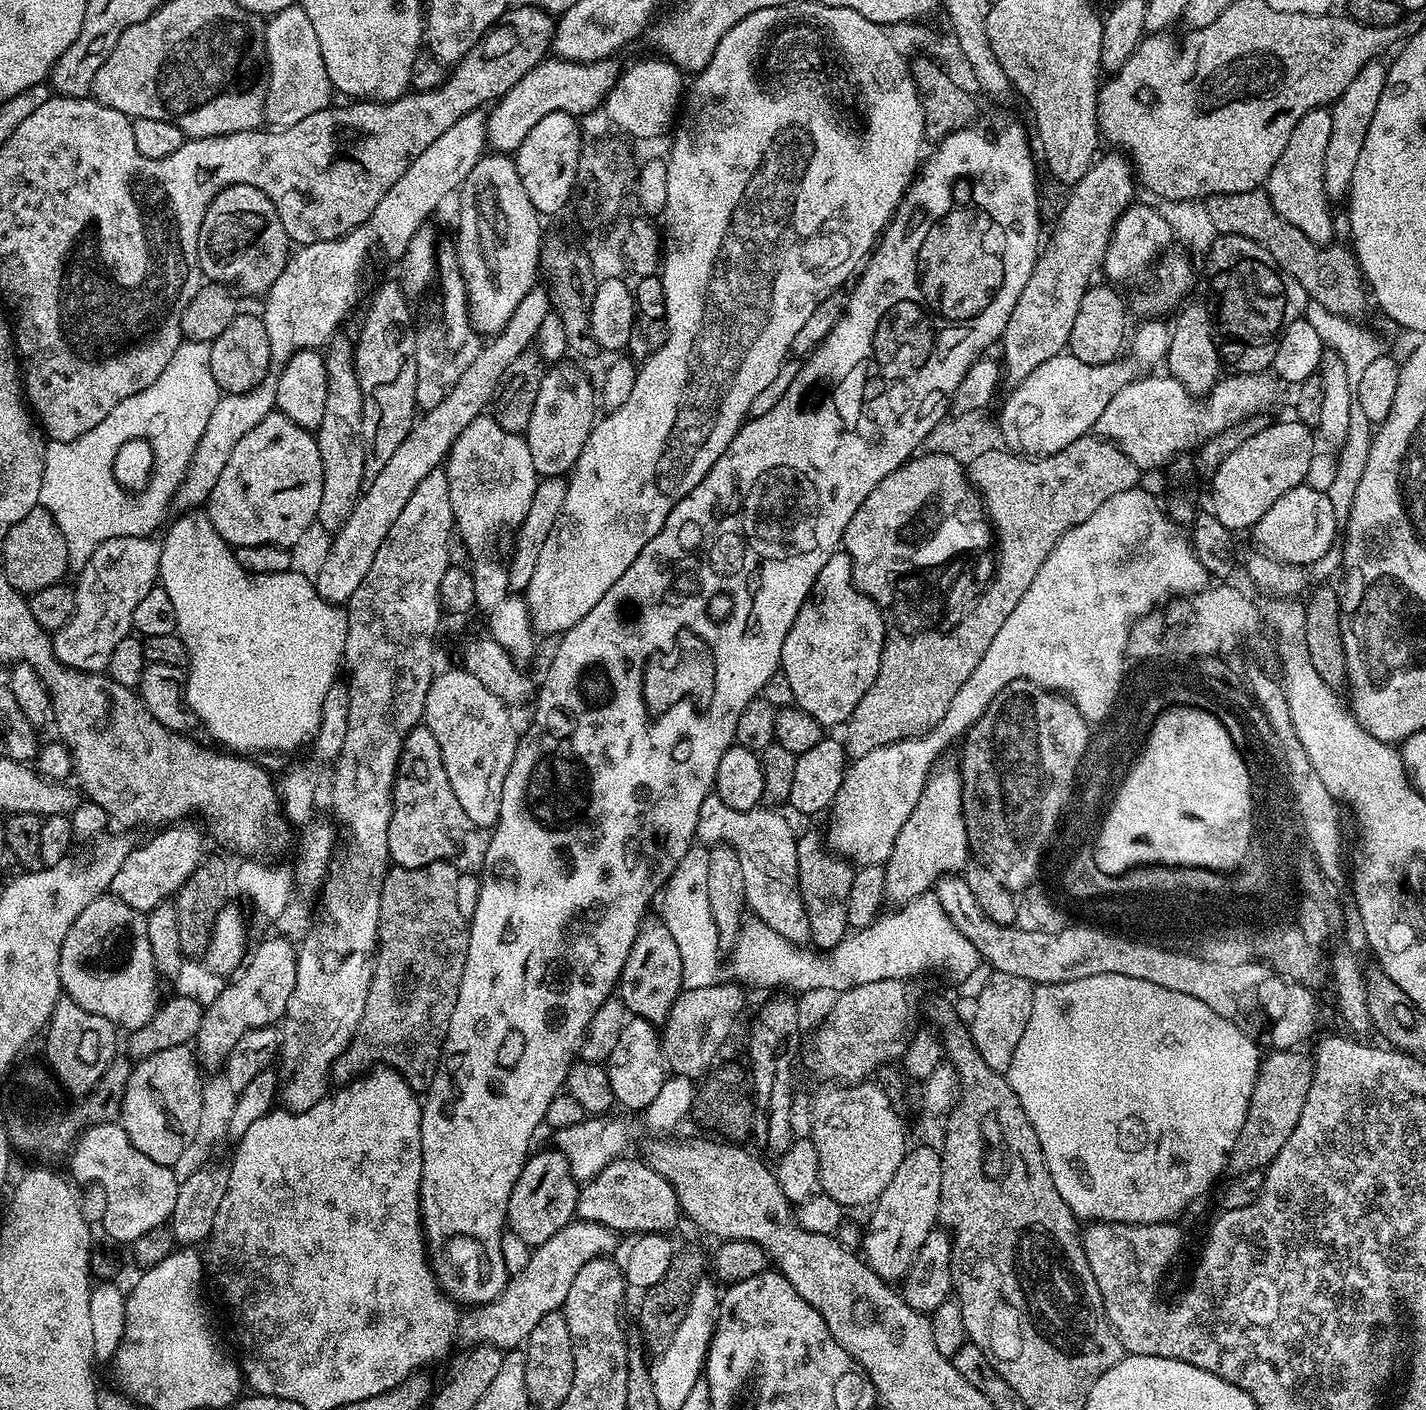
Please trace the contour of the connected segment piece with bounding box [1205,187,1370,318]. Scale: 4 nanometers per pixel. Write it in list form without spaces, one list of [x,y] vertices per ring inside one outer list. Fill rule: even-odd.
[[[1263,187],[1232,195],[1216,193],[1207,199],[1205,207],[1219,235],[1250,238],[1255,244],[1267,249],[1274,260],[1306,289],[1309,299],[1318,302],[1325,313],[1358,318],[1356,316],[1365,312],[1368,300],[1370,304],[1366,281],[1355,253],[1336,242],[1329,245],[1312,242],[1302,230],[1286,222],[1274,210]]]

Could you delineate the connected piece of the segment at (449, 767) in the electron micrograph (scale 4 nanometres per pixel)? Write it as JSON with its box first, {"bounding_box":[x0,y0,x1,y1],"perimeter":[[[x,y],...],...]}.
{"bounding_box":[423,666,518,830],"perimeter":[[[456,666],[449,672],[433,675],[432,685],[426,694],[423,727],[438,738],[438,746],[442,754],[442,762],[446,776],[450,778],[450,786],[454,789],[454,798],[458,798],[462,810],[466,810],[466,818],[473,829],[485,828],[491,830],[496,827],[496,819],[502,806],[502,782],[506,782],[506,774],[510,770],[510,762],[514,762],[514,754],[518,743],[518,728],[512,725],[509,705],[499,700],[474,674]]]}

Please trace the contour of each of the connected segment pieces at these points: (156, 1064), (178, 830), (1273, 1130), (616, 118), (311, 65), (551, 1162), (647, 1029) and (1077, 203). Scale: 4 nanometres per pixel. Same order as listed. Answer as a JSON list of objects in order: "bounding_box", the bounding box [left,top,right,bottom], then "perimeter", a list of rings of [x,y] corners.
[{"bounding_box":[118,1045,203,1168],"perimeter":[[[189,1045],[160,1050],[133,1065],[130,1079],[126,1084],[126,1094],[123,1095],[122,1110],[118,1118],[136,1150],[146,1154],[152,1162],[171,1168],[176,1166],[175,1163],[180,1158],[185,1157],[196,1132],[198,1132],[202,1112],[201,1090],[203,1081],[199,1061],[196,1059],[195,1051]]]},{"bounding_box":[110,822,206,914],"perimeter":[[[177,822],[157,832],[160,833],[141,848],[140,845],[133,847],[126,862],[119,867],[110,889],[111,895],[126,902],[126,906],[145,914],[154,910],[154,906],[171,901],[206,856],[205,833],[200,833],[192,822]]]},{"bounding_box":[1227,1050,1313,1176],"perimeter":[[[1272,1050],[1269,1056],[1267,1053],[1261,1059],[1248,1113],[1228,1155],[1227,1171],[1232,1176],[1267,1168],[1282,1146],[1286,1146],[1286,1138],[1294,1134],[1294,1126],[1298,1126],[1298,1118],[1302,1118],[1302,1108],[1306,1106],[1306,1096],[1312,1085],[1313,1057],[1300,1051]]]},{"bounding_box":[604,56,684,140],"perimeter":[[[662,56],[654,58],[642,58],[638,62],[630,65],[617,77],[614,87],[608,92],[604,103],[604,109],[610,118],[611,125],[620,128],[628,135],[638,140],[654,140],[662,135],[665,136],[673,129],[678,111],[684,96],[684,85],[682,86],[683,73],[670,60],[665,60]]]},{"bounding_box":[264,3,334,126],"perimeter":[[[292,3],[286,10],[275,12],[272,17],[265,23],[264,33],[266,34],[266,54],[268,55],[268,106],[266,109],[266,116],[269,121],[273,120],[273,125],[287,126],[294,122],[302,122],[302,118],[306,118],[310,114],[314,114],[318,110],[329,107],[333,103],[334,89],[330,78],[326,74],[326,66],[322,62],[322,50],[318,46],[318,34],[314,34],[314,26],[310,26],[310,18],[306,18],[306,10],[299,3]]]},{"bounding_box":[506,1150,580,1246],"perimeter":[[[558,1150],[551,1151],[540,1153],[537,1151],[529,1155],[528,1161],[522,1166],[522,1174],[518,1174],[518,1182],[514,1182],[514,1190],[510,1190],[510,1202],[506,1213],[507,1231],[518,1234],[522,1242],[533,1246],[546,1242],[548,1238],[557,1234],[558,1230],[562,1230],[564,1226],[573,1221],[576,1216],[576,1203],[580,1197],[578,1181],[572,1177],[568,1159]]]},{"bounding_box":[606,1018,666,1110],"perimeter":[[[628,1018],[624,1023],[624,1029],[615,1043],[613,1053],[610,1054],[606,1067],[610,1078],[610,1090],[614,1090],[614,1098],[619,1107],[637,1108],[643,1110],[658,1098],[658,1090],[662,1090],[666,1079],[666,1063],[661,1033],[657,1025]]]},{"bounding_box":[1002,150,1138,385],"perimeter":[[[1116,150],[1103,156],[1093,163],[1092,169],[1081,180],[1071,185],[1069,192],[1072,193],[1064,204],[1052,241],[1043,245],[1030,274],[1030,282],[1026,282],[1018,302],[1014,302],[1014,311],[1010,313],[1010,322],[1006,322],[1002,337],[1002,376],[1007,383],[1009,380],[1009,385],[1020,384],[1034,374],[1038,366],[1067,349],[1078,306],[1086,303],[1087,296],[1084,295],[1088,292],[1088,283],[1092,275],[1104,267],[1114,226],[1137,199],[1138,180],[1132,161]]]}]

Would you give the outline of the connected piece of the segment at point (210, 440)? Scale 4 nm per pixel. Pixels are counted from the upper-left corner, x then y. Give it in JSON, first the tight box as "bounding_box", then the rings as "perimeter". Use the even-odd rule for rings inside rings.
{"bounding_box":[175,374,276,510],"perimeter":[[[269,374],[254,390],[242,394],[221,395],[218,406],[214,406],[214,414],[210,414],[210,422],[206,422],[206,430],[194,450],[192,465],[188,467],[188,473],[180,488],[176,492],[175,507],[180,510],[196,510],[207,505],[210,494],[214,490],[222,470],[226,467],[226,461],[230,459],[230,453],[234,446],[245,434],[250,434],[262,418],[266,418],[276,408],[276,376]]]}

